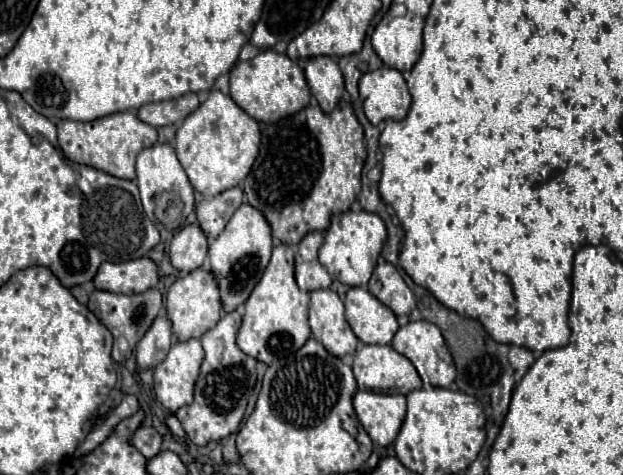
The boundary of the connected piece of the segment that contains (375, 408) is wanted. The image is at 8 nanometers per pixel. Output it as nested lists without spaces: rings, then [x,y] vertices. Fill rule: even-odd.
[[[359,389],[353,395],[359,423],[379,445],[391,445],[405,417],[405,395],[387,395]]]

